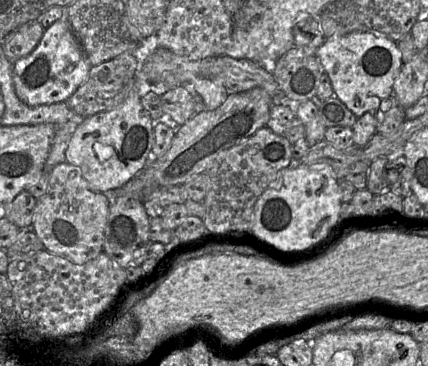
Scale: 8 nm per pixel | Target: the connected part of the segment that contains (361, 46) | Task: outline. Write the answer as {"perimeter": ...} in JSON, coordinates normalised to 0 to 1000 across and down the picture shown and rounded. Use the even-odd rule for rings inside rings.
{"perimeter":[[[827,85],[762,104],[738,156],[771,216],[780,260],[832,320],[855,306],[874,311],[893,273],[918,260],[918,227],[944,175],[928,115],[890,87]]]}

